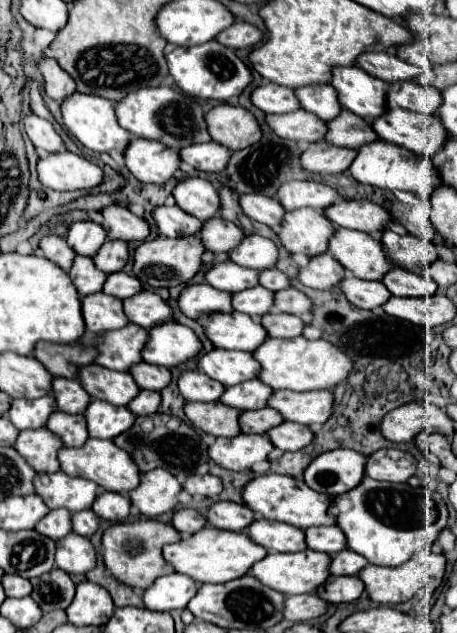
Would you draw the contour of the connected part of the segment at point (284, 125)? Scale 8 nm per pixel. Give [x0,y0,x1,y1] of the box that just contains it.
[265,109,327,143]

